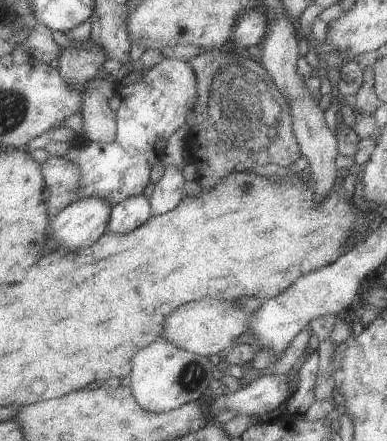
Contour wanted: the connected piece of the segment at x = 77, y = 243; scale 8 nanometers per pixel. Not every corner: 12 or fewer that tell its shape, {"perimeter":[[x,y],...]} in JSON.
{"perimeter":[[80,198],[49,219],[60,249],[81,250],[109,231],[107,199]]}

